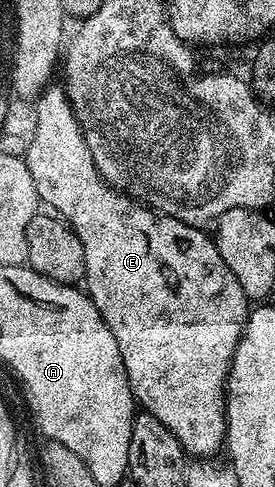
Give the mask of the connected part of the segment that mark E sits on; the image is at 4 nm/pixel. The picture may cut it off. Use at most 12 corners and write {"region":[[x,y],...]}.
{"region":[[69,92],[24,161],[83,245],[134,400],[225,434],[251,300],[200,226],[97,172]]}

